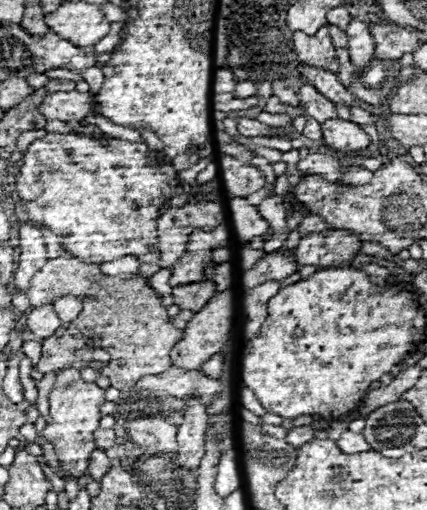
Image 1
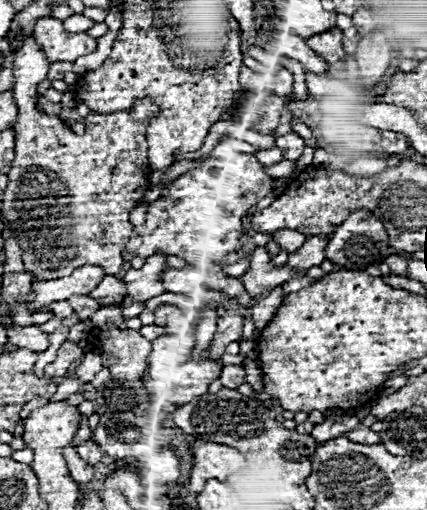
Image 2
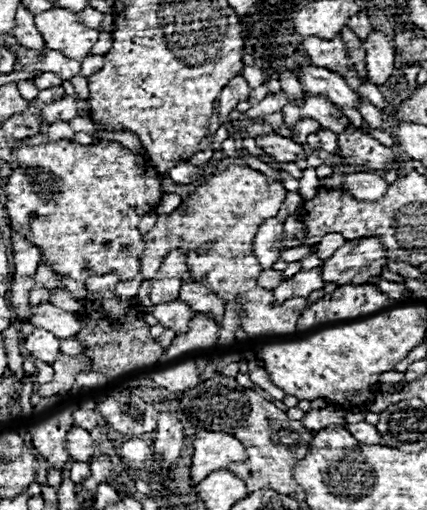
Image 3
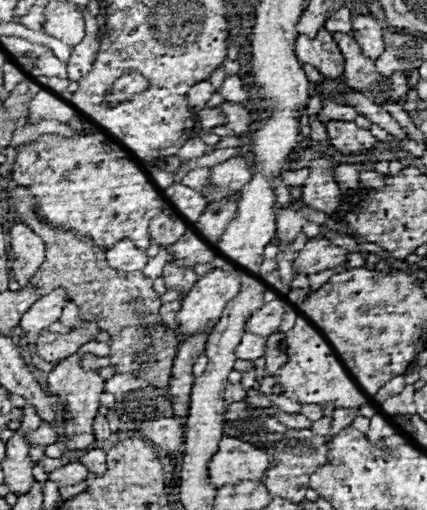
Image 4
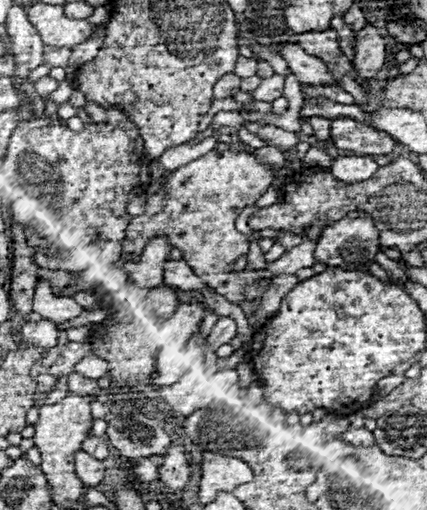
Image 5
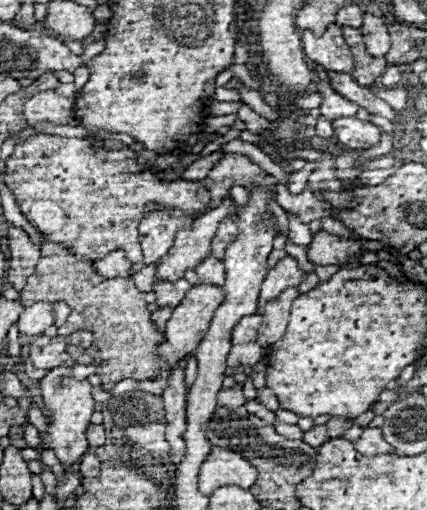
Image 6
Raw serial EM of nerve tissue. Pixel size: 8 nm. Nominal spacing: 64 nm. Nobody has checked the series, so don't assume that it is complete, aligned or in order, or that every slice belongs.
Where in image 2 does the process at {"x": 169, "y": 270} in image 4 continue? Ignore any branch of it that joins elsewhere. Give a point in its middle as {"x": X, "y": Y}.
{"x": 168, "y": 316}

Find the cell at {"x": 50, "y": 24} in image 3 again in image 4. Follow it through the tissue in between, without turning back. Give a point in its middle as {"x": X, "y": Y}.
{"x": 64, "y": 20}

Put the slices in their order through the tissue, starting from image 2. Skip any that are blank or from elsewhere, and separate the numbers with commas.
2, 5, 3, 1, 6, 4

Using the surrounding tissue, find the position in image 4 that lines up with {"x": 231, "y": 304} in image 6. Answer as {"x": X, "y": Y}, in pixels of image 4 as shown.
{"x": 240, "y": 295}

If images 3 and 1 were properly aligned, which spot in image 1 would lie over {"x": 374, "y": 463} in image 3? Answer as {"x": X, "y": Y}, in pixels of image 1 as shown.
{"x": 359, "y": 471}

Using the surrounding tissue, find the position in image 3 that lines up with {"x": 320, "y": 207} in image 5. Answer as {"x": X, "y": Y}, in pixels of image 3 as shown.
{"x": 331, "y": 229}

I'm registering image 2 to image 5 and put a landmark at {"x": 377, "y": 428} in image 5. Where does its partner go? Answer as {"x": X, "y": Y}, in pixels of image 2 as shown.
{"x": 383, "y": 427}

